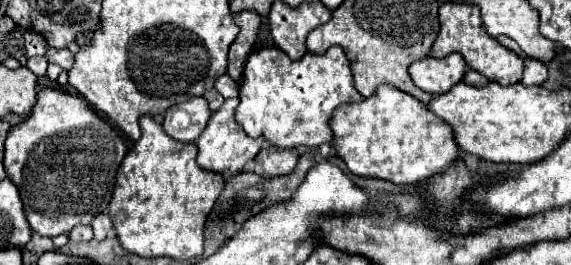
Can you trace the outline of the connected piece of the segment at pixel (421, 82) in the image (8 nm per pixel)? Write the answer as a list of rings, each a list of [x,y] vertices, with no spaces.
[[[452,53],[442,59],[426,57],[410,65],[412,81],[420,89],[434,93],[434,95],[446,93],[450,87],[460,83],[464,73],[466,73],[466,63],[460,53]]]

